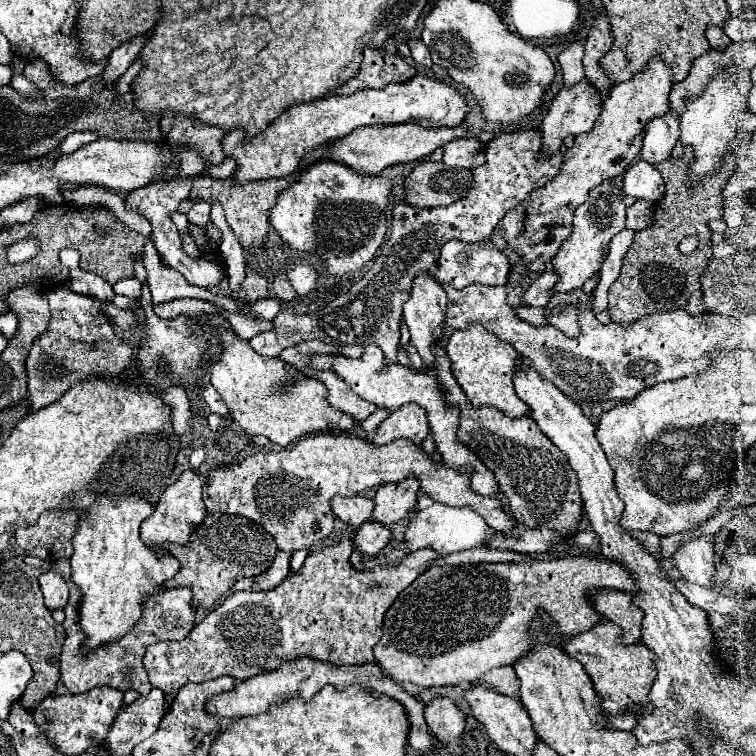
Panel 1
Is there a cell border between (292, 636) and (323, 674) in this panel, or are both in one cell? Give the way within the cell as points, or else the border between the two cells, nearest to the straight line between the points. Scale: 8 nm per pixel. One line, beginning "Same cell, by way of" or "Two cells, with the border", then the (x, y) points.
Two cells, with the border (255, 677), (256, 675), (279, 669), (281, 664), (287, 663), (289, 660), (298, 659), (299, 656), (310, 656), (313, 657), (313, 660), (325, 662)

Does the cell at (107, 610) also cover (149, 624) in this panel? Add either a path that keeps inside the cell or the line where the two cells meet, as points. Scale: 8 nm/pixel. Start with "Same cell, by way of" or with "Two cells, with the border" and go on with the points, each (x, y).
Two cells, with the border (114, 642), (120, 640), (125, 634), (128, 634), (129, 630), (136, 626), (144, 612), (144, 603), (152, 596)

